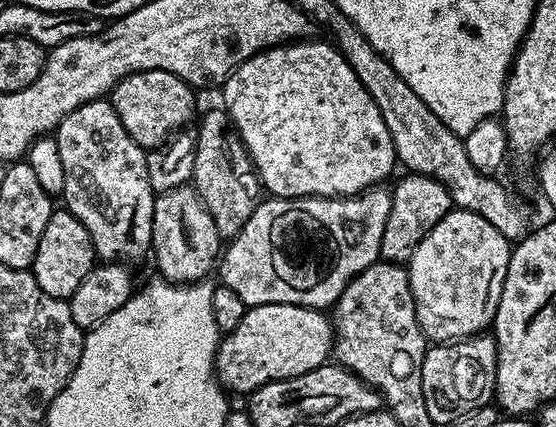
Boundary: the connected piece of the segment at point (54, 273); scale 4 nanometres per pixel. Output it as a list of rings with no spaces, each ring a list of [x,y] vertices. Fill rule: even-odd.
[[[67,210],[53,211],[50,222],[46,222],[46,230],[42,230],[42,242],[38,242],[38,254],[34,254],[34,262],[30,269],[32,277],[42,286],[46,294],[59,300],[68,300],[82,286],[82,278],[90,274],[98,257],[86,226],[74,214]]]

